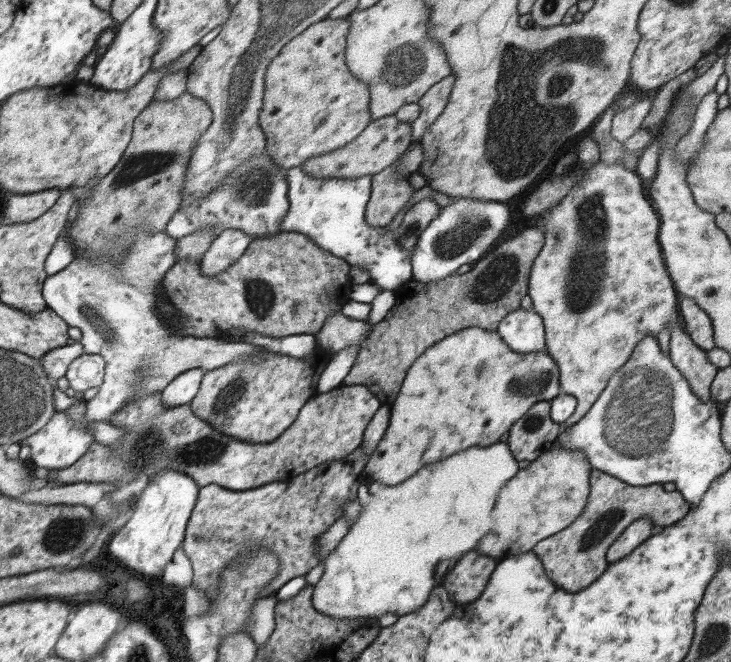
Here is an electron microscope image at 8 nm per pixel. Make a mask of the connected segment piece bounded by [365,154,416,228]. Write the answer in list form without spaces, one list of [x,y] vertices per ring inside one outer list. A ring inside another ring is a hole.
[[[403,154],[398,158],[392,167],[382,170],[371,179],[371,197],[365,209],[365,222],[370,227],[386,227],[392,219],[406,206],[412,195],[416,192],[409,183],[408,177],[397,174],[397,164],[403,158]]]

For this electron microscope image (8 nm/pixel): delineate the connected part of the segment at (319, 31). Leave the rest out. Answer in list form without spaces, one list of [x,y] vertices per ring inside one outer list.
[[[350,17],[324,18],[311,24],[287,42],[270,61],[264,77],[264,102],[259,114],[259,125],[265,134],[267,154],[283,169],[300,167],[310,158],[329,154],[352,142],[373,121],[369,111],[368,85],[352,74],[345,61],[346,34]]]

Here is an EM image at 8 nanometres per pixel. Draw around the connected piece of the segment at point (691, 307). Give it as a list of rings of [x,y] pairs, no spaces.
[[[688,297],[679,298],[679,314],[685,331],[696,346],[705,351],[715,347],[711,318],[696,301]]]

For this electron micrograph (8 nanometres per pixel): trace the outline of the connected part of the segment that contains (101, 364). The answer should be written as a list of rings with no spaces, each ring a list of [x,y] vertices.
[[[87,355],[76,358],[68,367],[66,378],[69,387],[78,392],[84,392],[88,388],[96,388],[104,381],[104,369],[106,362],[100,355]]]

